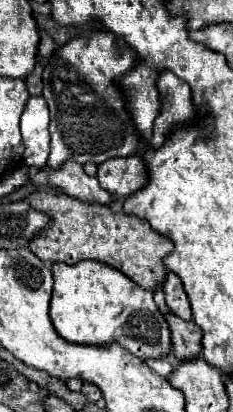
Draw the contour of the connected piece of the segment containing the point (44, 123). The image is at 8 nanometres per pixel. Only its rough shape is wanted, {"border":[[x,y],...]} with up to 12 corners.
{"border":[[30,96],[22,114],[24,162],[42,168],[50,152],[50,113]]}

